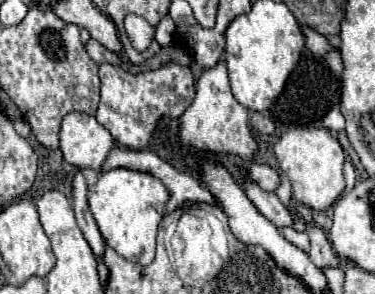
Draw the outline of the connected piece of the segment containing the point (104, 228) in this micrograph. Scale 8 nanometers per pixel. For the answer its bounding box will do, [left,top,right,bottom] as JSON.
[89,168,169,266]

